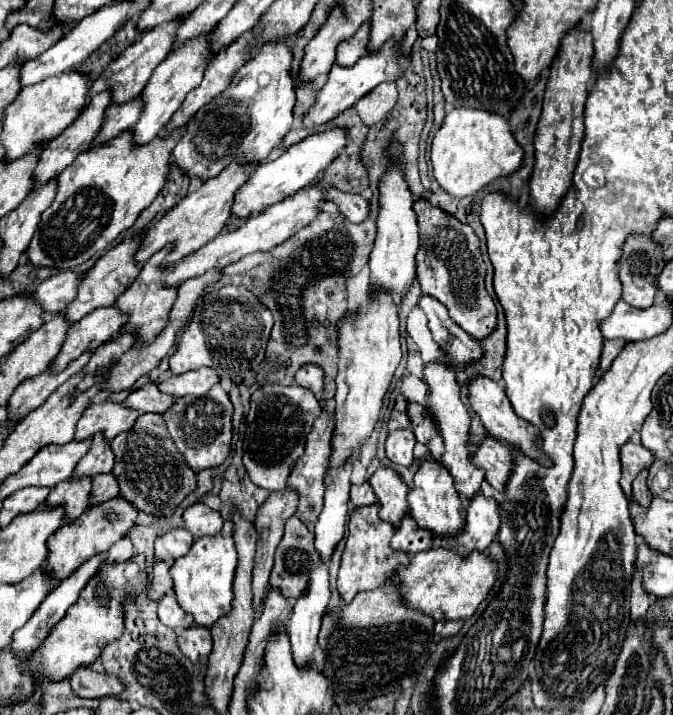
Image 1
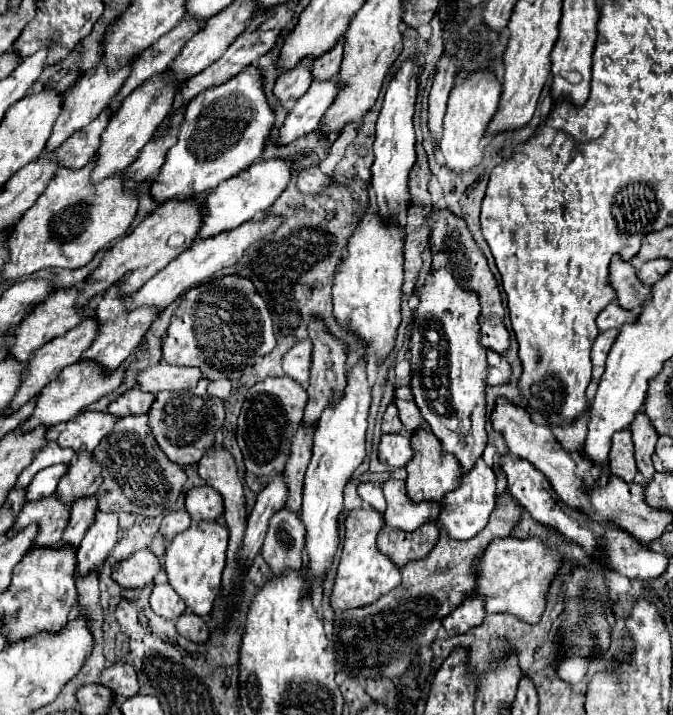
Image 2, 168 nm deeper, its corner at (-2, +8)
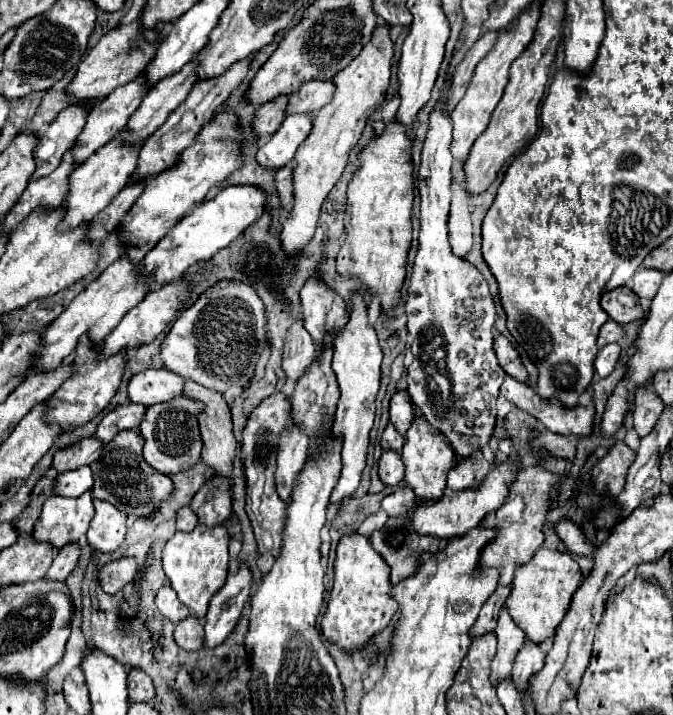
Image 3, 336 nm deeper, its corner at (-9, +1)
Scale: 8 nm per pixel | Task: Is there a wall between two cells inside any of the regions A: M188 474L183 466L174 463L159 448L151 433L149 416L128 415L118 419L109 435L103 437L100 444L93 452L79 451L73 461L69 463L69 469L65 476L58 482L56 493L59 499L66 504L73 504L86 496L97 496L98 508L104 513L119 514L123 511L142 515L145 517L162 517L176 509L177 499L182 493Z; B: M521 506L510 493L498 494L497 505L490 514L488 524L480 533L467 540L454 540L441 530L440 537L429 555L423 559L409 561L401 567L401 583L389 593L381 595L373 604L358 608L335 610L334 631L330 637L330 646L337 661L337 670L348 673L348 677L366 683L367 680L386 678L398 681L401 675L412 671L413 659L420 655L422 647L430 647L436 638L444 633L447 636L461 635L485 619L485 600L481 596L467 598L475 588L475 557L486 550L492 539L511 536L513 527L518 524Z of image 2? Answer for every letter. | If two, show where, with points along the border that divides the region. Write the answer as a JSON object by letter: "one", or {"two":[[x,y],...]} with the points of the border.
{"A":{"two":[[93,452],[94,459],[101,469],[102,476],[102,482],[94,493],[95,495]]},"B":{"two":[[466,598],[440,622],[442,630]]}}

